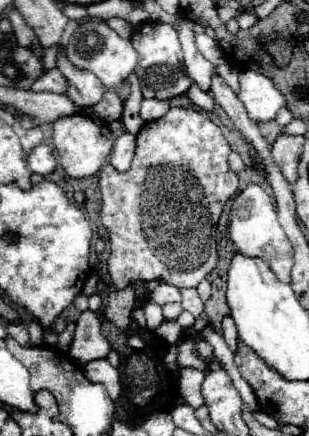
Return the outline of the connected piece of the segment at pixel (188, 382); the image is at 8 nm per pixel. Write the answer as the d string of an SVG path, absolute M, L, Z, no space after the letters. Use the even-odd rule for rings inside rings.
M182 369L180 377L178 377L178 387L180 387L180 395L184 397L184 401L192 407L198 409L204 405L200 387L204 383L204 373L198 369Z

